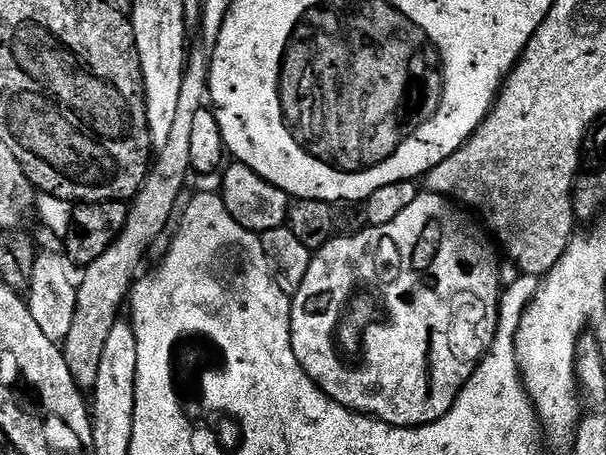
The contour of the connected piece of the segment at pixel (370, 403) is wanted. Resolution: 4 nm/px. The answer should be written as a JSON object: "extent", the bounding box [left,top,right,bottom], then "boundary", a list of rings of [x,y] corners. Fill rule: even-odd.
{"extent":[290,191,499,429],"boundary":[[[422,191],[416,199],[412,199],[409,207],[404,207],[404,211],[400,211],[400,215],[392,219],[392,223],[370,225],[352,237],[335,236],[333,241],[311,256],[308,275],[304,275],[300,291],[293,293],[290,302],[290,334],[292,351],[296,351],[300,367],[304,367],[306,374],[326,392],[326,396],[343,405],[345,409],[351,409],[354,413],[365,413],[367,417],[374,417],[378,421],[396,426],[397,429],[414,429],[418,425],[432,423],[454,406],[458,393],[466,386],[468,379],[489,351],[498,326],[499,254],[487,230],[477,220],[470,221],[469,216],[471,217],[469,212],[463,211],[449,197]]]}

